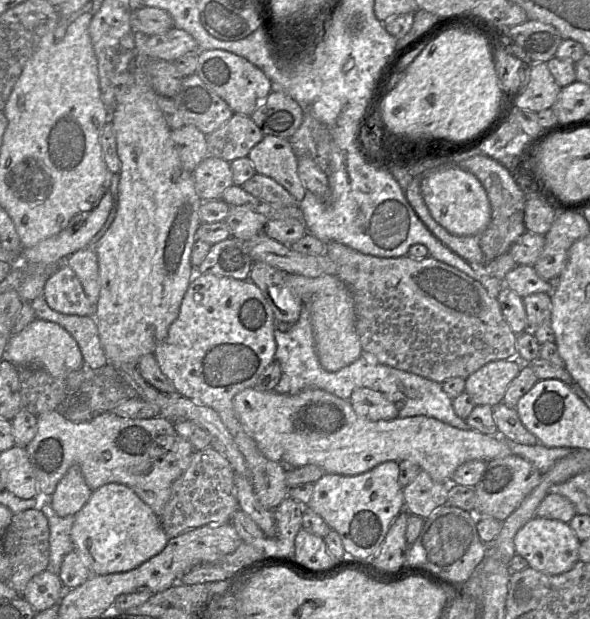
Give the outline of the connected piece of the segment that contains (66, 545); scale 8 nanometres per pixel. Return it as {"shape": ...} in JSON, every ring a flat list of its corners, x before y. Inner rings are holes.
{"shape":[[44,500,40,510,48,520,49,527,49,568,58,573,64,557,74,550,71,529,75,515,60,517,51,507,49,500]]}

